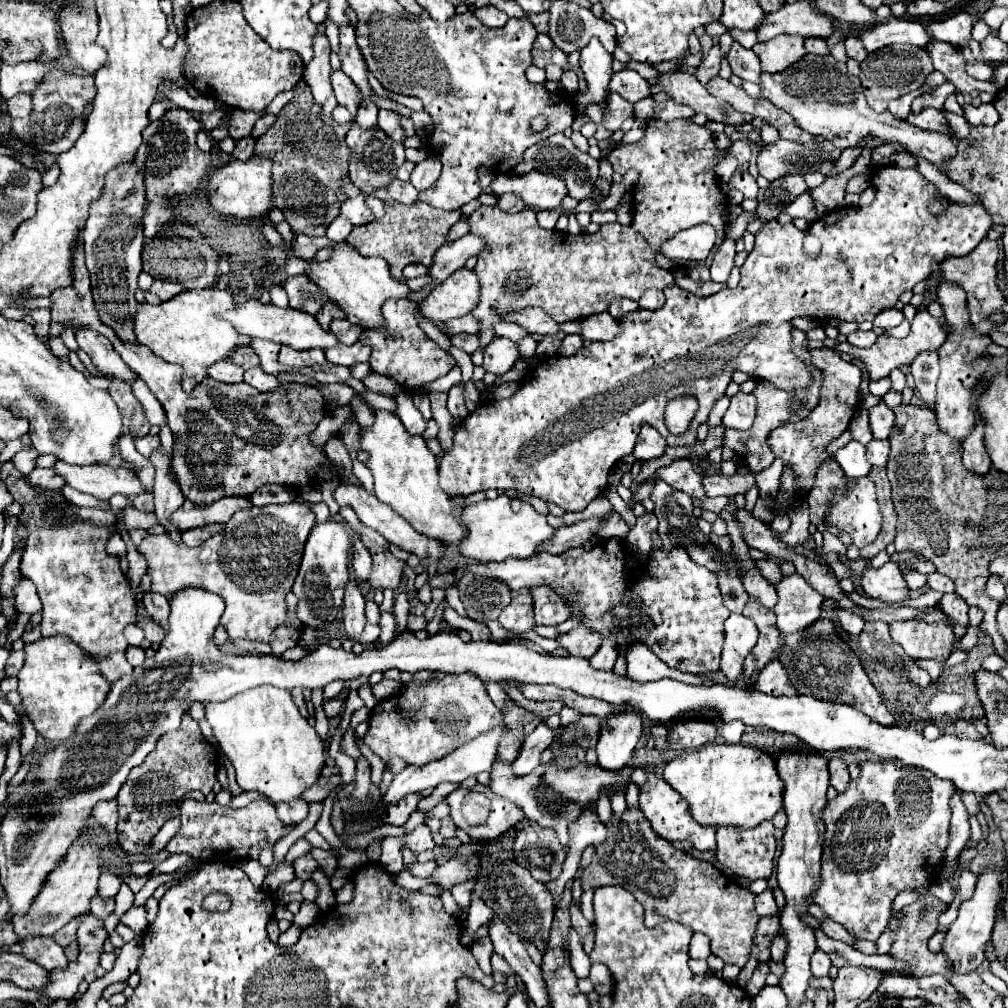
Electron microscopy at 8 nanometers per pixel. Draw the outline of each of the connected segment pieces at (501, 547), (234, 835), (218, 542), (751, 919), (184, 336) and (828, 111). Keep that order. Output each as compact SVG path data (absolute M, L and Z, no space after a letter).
M500 494L496 500L482 500L478 504L466 506L462 510L460 522L466 528L464 540L458 544L458 550L466 558L478 562L504 562L506 558L530 558L536 550L536 544L550 540L554 528L548 526L546 516L538 514L530 502L522 500L522 508L512 512L512 500L506 494Z
M186 798L180 808L180 830L178 834L166 844L170 854L184 852L196 860L210 862L212 852L216 857L244 858L244 860L258 860L260 850L272 848L282 836L286 836L292 828L280 824L276 818L276 808L270 800L254 800L244 808L220 806L216 802L196 802Z
M298 502L262 506L236 512L224 530L200 548L188 548L172 542L168 534L146 536L138 552L146 558L148 574L152 578L152 592L176 594L184 588L202 588L224 598L224 614L220 624L226 628L230 640L246 638L270 642L276 626L286 620L284 596L290 592L300 556L310 530L316 524L314 512Z
M626 808L622 816L612 814L606 830L606 840L594 846L596 856L592 864L580 874L582 890L622 886L644 906L646 926L676 920L690 926L694 932L706 934L712 940L712 952L726 964L744 968L758 924L754 894L742 888L736 878L718 872L710 862L692 858L690 854L676 850L672 842L656 836L644 812L638 808Z
M218 288L182 292L160 304L138 304L134 314L136 340L148 346L158 358L180 364L184 368L182 388L184 392L192 392L192 388L208 376L206 368L218 360L226 360L228 352L240 344L240 334L220 316L220 312L226 312L232 304L232 294Z
M806 54L804 58L800 58L796 64L792 64L782 72L776 72L776 74L762 72L760 98L772 102L780 110L786 110L806 132L820 134L830 140L832 136L836 136L836 146L840 150L846 150L858 144L868 134L874 134L876 138L882 138L886 142L904 144L914 156L926 158L938 168L942 168L944 160L948 160L948 156L954 156L956 152L956 142L948 138L948 134L926 132L910 126L906 120L898 122L890 116L888 110L884 114L874 112L864 98L860 80L846 70L844 62L834 60L830 54L826 56Z

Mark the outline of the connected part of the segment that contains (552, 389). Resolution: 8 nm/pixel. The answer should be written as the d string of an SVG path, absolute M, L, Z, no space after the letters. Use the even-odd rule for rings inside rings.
M886 166L886 168L880 168L874 178L872 178L872 184L876 188L876 200L866 206L866 208L840 208L840 210L834 210L834 212L828 212L826 216L814 220L810 224L810 228L804 232L804 230L798 230L792 222L790 224L780 224L778 220L772 220L772 222L766 222L762 226L762 230L756 234L756 246L754 250L750 252L750 256L746 258L744 266L742 266L742 280L740 284L732 290L732 288L726 288L718 294L712 294L712 296L694 296L690 294L688 290L682 290L680 286L676 284L670 284L668 288L664 288L664 294L666 294L666 302L662 308L658 310L644 310L644 308L638 308L636 312L628 312L626 316L618 318L618 328L620 332L616 334L614 340L608 340L608 342L592 342L588 348L580 348L576 354L572 356L560 356L560 354L554 354L554 356L544 356L544 358L538 358L540 362L544 364L538 364L538 366L532 366L526 376L524 376L524 384L520 386L520 390L506 398L506 400L490 400L486 402L482 408L478 408L470 418L464 420L464 424L460 426L460 430L456 432L454 436L454 448L444 452L442 460L440 460L440 486L442 490L448 494L448 496L468 496L468 494L474 494L474 492L480 492L480 490L490 490L490 488L496 488L496 490L518 490L522 494L528 494L528 496L538 496L546 502L554 502L558 504L560 508L564 508L566 512L582 512L598 494L604 492L604 488L608 486L608 474L612 470L612 466L626 454L632 454L634 450L634 444L638 440L638 434L640 434L640 428L644 424L656 428L670 446L694 446L696 444L696 428L702 424L702 422L708 422L708 416L710 416L710 410L714 406L714 402L718 398L724 396L726 392L726 386L728 382L732 380L732 374L736 370L742 370L746 374L754 374L754 378L758 380L768 380L772 382L774 386L778 386L780 390L800 390L800 388L806 388L812 380L810 376L810 370L808 366L796 356L792 354L790 350L790 320L794 316L808 316L808 318L816 318L816 320L830 320L830 318L840 318L840 320L846 320L846 322L864 322L864 320L874 320L874 316L880 312L880 310L886 310L886 308L892 308L896 304L896 300L900 298L902 292L906 290L912 290L920 280L924 280L930 272L932 272L932 266L934 264L940 264L944 258L950 258L950 256L964 256L964 254L970 254L982 240L984 236L988 234L990 226L992 226L992 220L988 216L988 212L984 212L984 208L980 206L968 206L968 204L950 204L948 206L948 212L944 212L944 216L940 218L934 218L928 214L928 204L932 200L932 196L938 194L938 188L930 182L926 182L926 178L916 170L916 168L896 168L896 166ZM806 234L812 234L812 236L818 236L822 240L822 252L820 252L820 258L816 260L810 260L804 256L802 252L802 240ZM682 394L694 394L700 402L700 408L698 408L698 414L694 416L688 432L680 438L674 438L666 424L664 424L664 408L668 404L668 400L676 398L676 396L682 396Z

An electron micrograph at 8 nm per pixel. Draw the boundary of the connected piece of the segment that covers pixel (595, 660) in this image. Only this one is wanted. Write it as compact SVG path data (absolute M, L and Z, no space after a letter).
M612 632L612 636L608 636L604 642L602 642L602 646L600 646L600 650L592 656L592 660L590 660L590 664L592 664L592 668L594 670L612 670L614 668L614 662L616 662L616 658L618 658L618 652L616 652L616 648L612 648L612 638L616 636L616 632Z

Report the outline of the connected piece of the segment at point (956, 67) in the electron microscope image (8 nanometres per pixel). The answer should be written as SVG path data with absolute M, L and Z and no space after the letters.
M930 40L926 44L926 50L934 58L934 68L940 70L946 76L946 80L954 82L954 86L962 90L962 94L970 94L974 90L984 90L984 88L987 92L993 92L993 95L999 92L992 82L980 82L966 74L964 56L958 46L952 46L940 40Z

